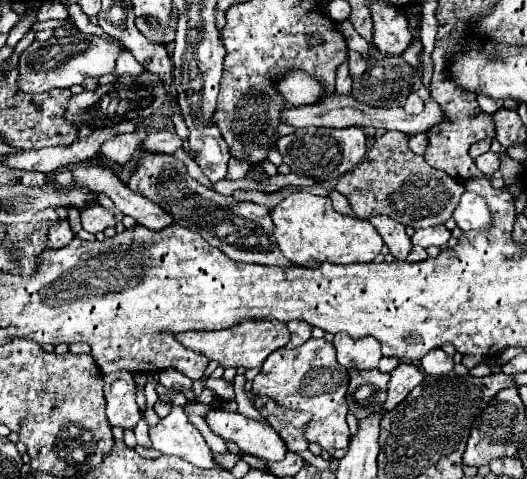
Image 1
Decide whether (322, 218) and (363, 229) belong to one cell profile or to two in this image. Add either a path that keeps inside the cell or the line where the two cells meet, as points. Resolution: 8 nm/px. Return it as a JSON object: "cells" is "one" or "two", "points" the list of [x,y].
{"cells":"one","points":[[342,228]]}

